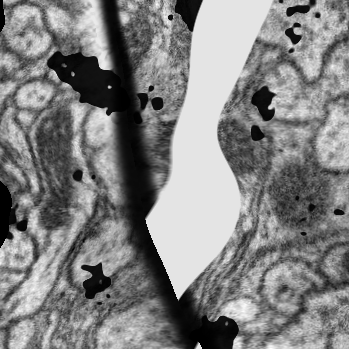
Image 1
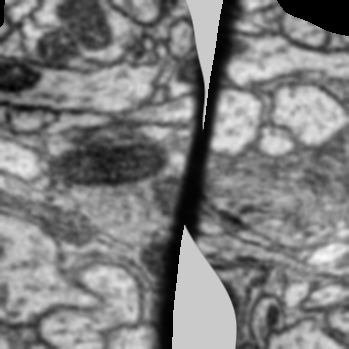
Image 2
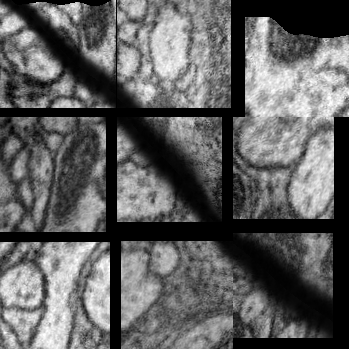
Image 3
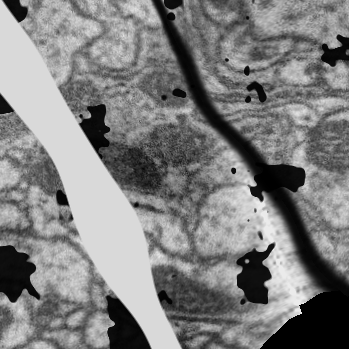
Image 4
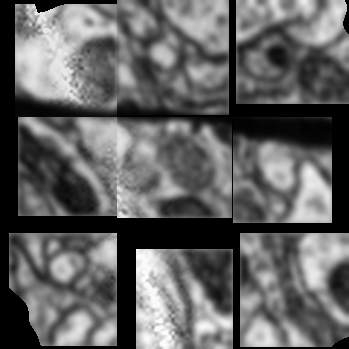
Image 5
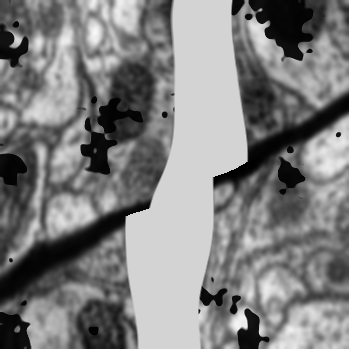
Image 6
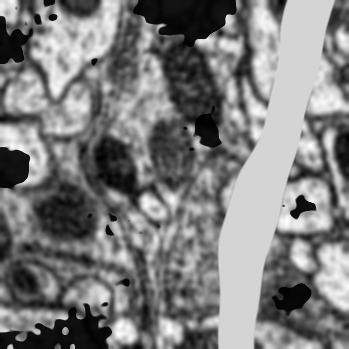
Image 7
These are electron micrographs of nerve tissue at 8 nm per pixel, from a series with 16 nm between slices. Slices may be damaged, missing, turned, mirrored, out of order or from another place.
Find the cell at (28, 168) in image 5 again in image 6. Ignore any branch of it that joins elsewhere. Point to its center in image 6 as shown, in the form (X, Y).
(12, 229)

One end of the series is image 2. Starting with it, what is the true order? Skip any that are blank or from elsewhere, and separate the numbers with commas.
2, 3, 4, 1, 7, 6, 5

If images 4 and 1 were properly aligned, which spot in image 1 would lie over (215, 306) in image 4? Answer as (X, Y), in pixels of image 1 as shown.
(56, 188)

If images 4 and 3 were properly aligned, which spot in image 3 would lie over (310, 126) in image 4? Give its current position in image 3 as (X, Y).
(241, 312)

